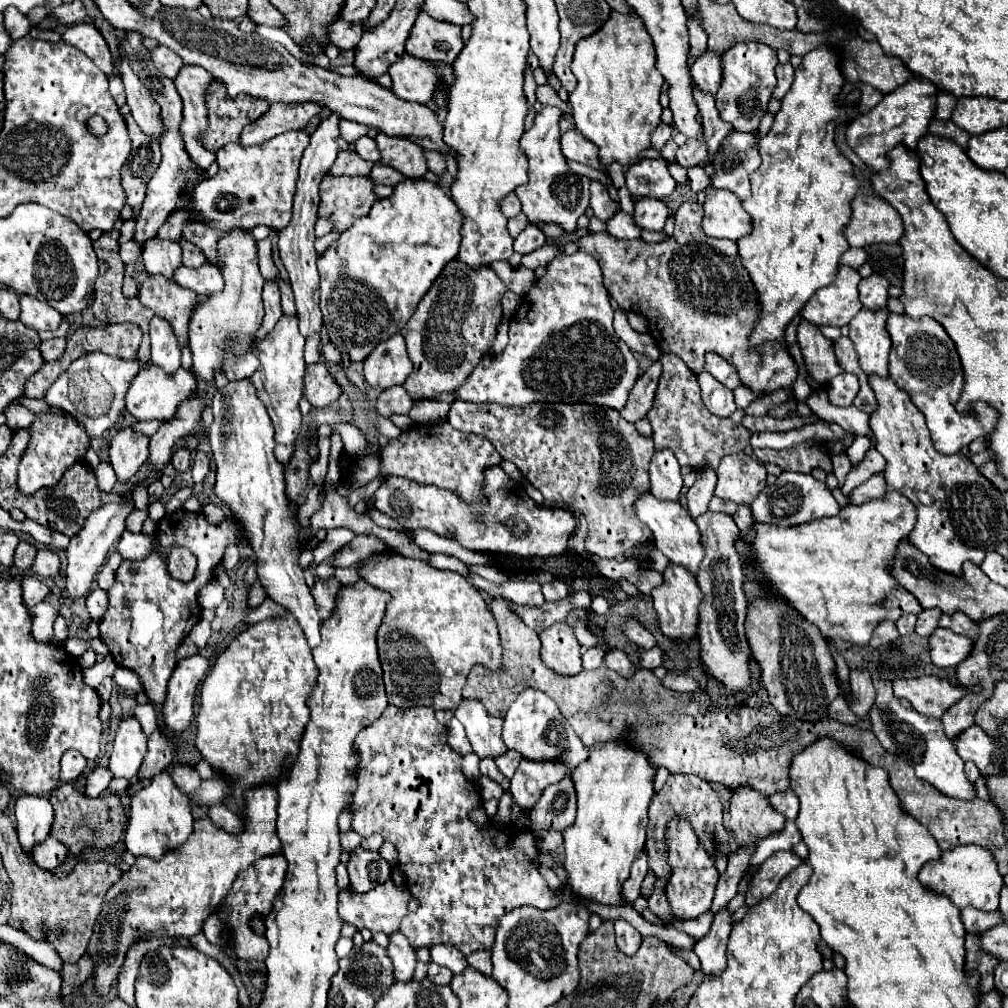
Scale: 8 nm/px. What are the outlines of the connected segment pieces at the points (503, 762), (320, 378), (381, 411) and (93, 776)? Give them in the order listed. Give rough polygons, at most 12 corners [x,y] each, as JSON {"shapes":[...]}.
{"shapes":[[[506,751],[496,757],[496,767],[506,779],[516,773],[520,755]],[[324,363],[306,367],[304,397],[314,407],[328,407],[342,387]],[[402,385],[376,399],[376,415],[408,413],[414,401]],[[96,767],[88,775],[86,797],[100,797],[108,789],[110,769]]]}

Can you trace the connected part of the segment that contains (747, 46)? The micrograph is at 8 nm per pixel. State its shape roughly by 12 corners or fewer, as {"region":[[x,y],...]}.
{"region":[[776,51],[722,55],[716,109],[736,131],[760,127],[776,89]]}

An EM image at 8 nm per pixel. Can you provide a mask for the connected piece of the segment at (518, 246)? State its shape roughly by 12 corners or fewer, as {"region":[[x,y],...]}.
{"region":[[528,227],[514,239],[514,251],[528,255],[546,241],[540,229]]}

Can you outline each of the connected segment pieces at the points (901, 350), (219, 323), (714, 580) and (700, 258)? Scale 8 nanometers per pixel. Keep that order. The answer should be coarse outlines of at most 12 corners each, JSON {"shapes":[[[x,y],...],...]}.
{"shapes":[[[890,313],[890,375],[940,453],[994,431],[982,401],[954,407],[964,371],[940,323]],[[220,239],[226,287],[188,325],[192,371],[214,381],[224,351],[248,353],[260,327],[256,241]],[[726,513],[696,519],[706,673],[726,693],[750,685],[748,599]],[[682,203],[666,241],[590,233],[624,311],[702,373],[756,393],[792,385],[784,343],[750,347],[758,291],[738,245]]]}

